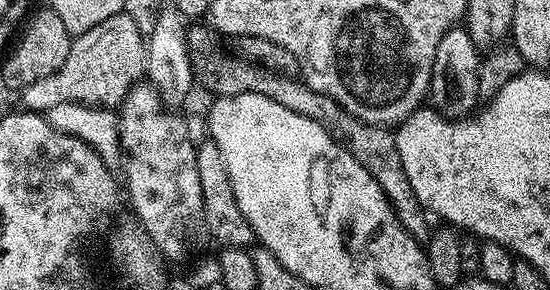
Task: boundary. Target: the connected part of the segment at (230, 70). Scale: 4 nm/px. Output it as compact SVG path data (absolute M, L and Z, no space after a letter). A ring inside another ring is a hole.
M210 27L191 28L187 33L187 46L195 57L193 60L193 76L208 88L215 92L216 97L236 96L242 92L259 92L263 96L273 98L273 102L281 102L289 110L301 114L305 118L313 118L335 139L381 186L385 198L391 204L391 209L395 211L397 222L410 234L414 240L426 242L433 235L433 228L427 225L429 219L417 194L413 194L413 186L409 186L409 178L405 175L405 166L401 166L401 154L397 154L397 142L394 131L390 127L382 124L366 124L357 119L353 114L349 114L331 96L321 94L313 90L309 85L303 83L302 79L294 76L281 76L263 65L254 63L247 58L240 58L238 55L227 57L225 53L219 52L220 37L212 32Z

